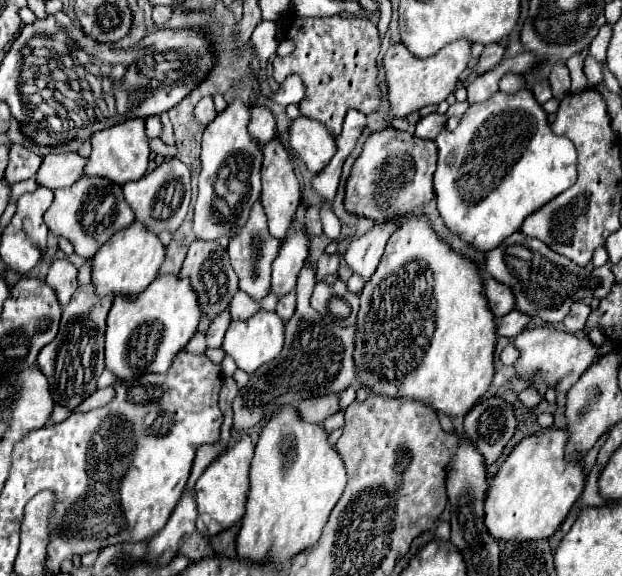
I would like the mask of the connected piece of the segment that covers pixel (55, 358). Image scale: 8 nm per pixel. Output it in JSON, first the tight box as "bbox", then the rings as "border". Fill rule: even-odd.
{"bbox":[37,283,113,409],"border":[[[89,283],[89,285],[81,285],[73,293],[71,301],[63,307],[63,317],[59,323],[57,337],[49,345],[45,345],[37,357],[37,365],[49,381],[49,391],[55,403],[75,409],[81,401],[85,401],[91,393],[95,393],[97,379],[105,369],[105,359],[103,359],[105,319],[111,309],[111,303],[113,303],[113,295],[99,297],[95,293],[95,287]]]}

